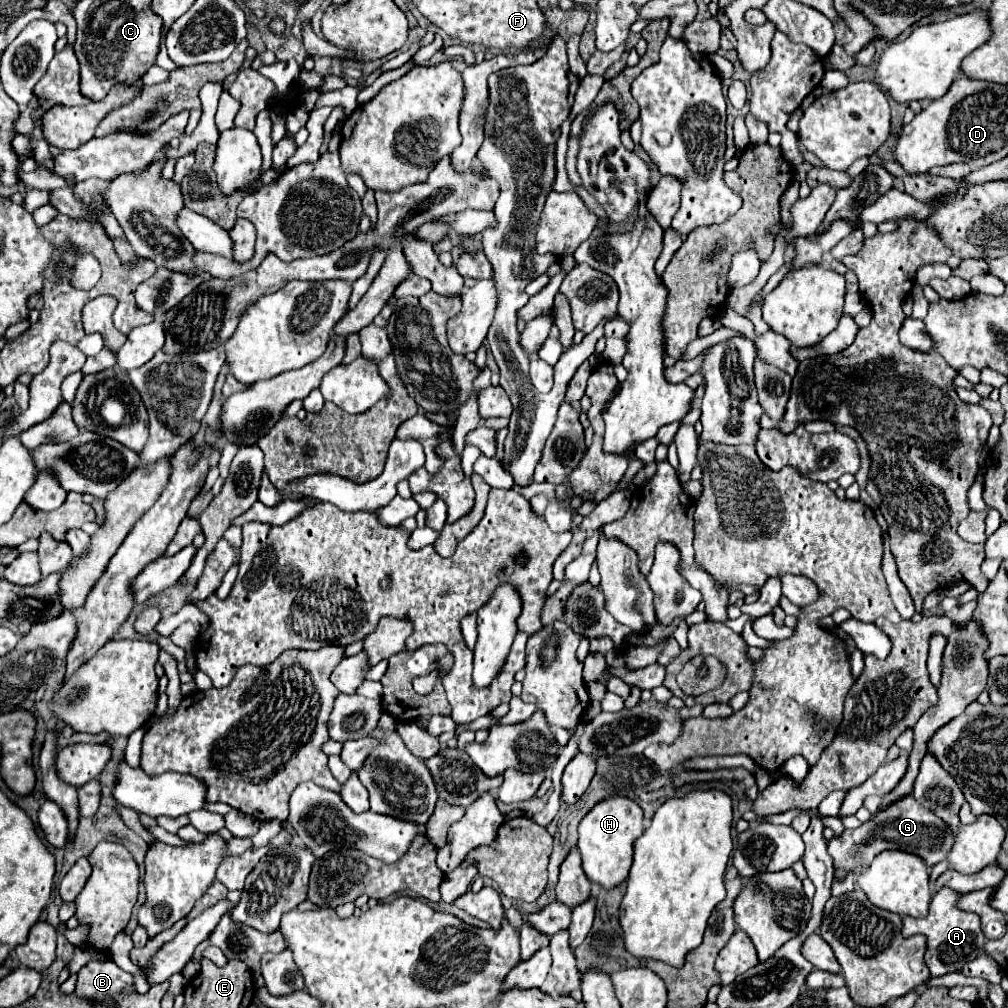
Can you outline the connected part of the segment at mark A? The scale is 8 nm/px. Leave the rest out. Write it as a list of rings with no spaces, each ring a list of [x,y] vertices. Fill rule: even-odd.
[[[942,887],[930,903],[930,911],[926,919],[916,919],[916,917],[904,917],[902,919],[902,933],[904,937],[924,933],[928,937],[928,951],[926,951],[926,965],[930,969],[932,977],[946,975],[950,971],[962,969],[968,961],[974,961],[982,951],[984,951],[984,933],[980,929],[980,917],[976,913],[966,913],[958,907],[958,899],[962,893],[952,891],[950,887]]]

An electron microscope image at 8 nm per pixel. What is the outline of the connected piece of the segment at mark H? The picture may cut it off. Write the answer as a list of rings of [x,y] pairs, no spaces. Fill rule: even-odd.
[[[622,795],[606,797],[588,811],[588,815],[584,817],[584,821],[580,821],[580,827],[578,827],[578,835],[580,835],[578,849],[582,853],[584,873],[592,883],[598,883],[608,889],[622,883],[628,877],[632,857],[634,857],[632,845],[636,837],[640,837],[640,833],[644,831],[642,821],[644,821],[642,807],[634,799],[628,799]]]

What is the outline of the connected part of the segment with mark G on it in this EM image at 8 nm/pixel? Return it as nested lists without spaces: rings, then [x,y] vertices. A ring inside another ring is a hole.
[[[904,795],[896,799],[894,803],[886,805],[878,813],[874,813],[866,823],[862,823],[856,829],[844,829],[842,835],[832,837],[828,841],[828,853],[834,859],[834,877],[842,881],[848,873],[854,873],[856,867],[868,867],[872,859],[884,851],[884,849],[902,849],[908,853],[916,853],[926,861],[928,867],[932,867],[930,881],[934,883],[940,873],[948,869],[948,851],[952,849],[954,835],[948,831],[948,825],[940,821],[936,815],[930,813],[930,809],[924,809],[912,795]],[[942,861],[942,863],[940,863]],[[938,863],[938,865],[936,865]]]

